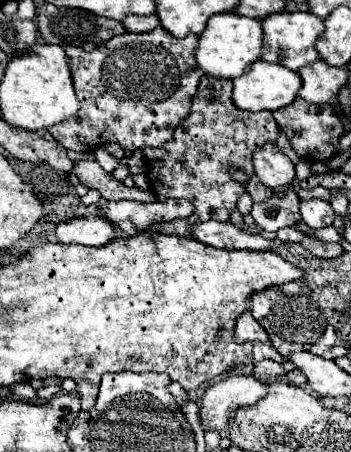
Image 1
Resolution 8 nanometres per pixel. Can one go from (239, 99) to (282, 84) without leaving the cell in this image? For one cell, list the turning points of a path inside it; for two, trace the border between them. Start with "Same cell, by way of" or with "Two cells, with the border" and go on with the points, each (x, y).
Same cell, by way of (260, 85)

